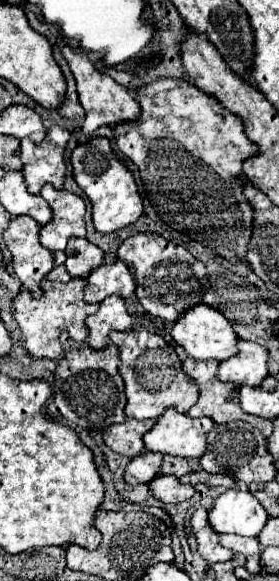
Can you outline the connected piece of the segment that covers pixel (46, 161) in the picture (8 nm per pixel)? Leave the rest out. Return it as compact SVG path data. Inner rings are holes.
M52 125L42 143L34 145L30 139L20 143L20 157L24 163L26 187L32 195L38 195L44 183L52 183L56 189L64 187L64 149L70 139L70 131L60 125Z

